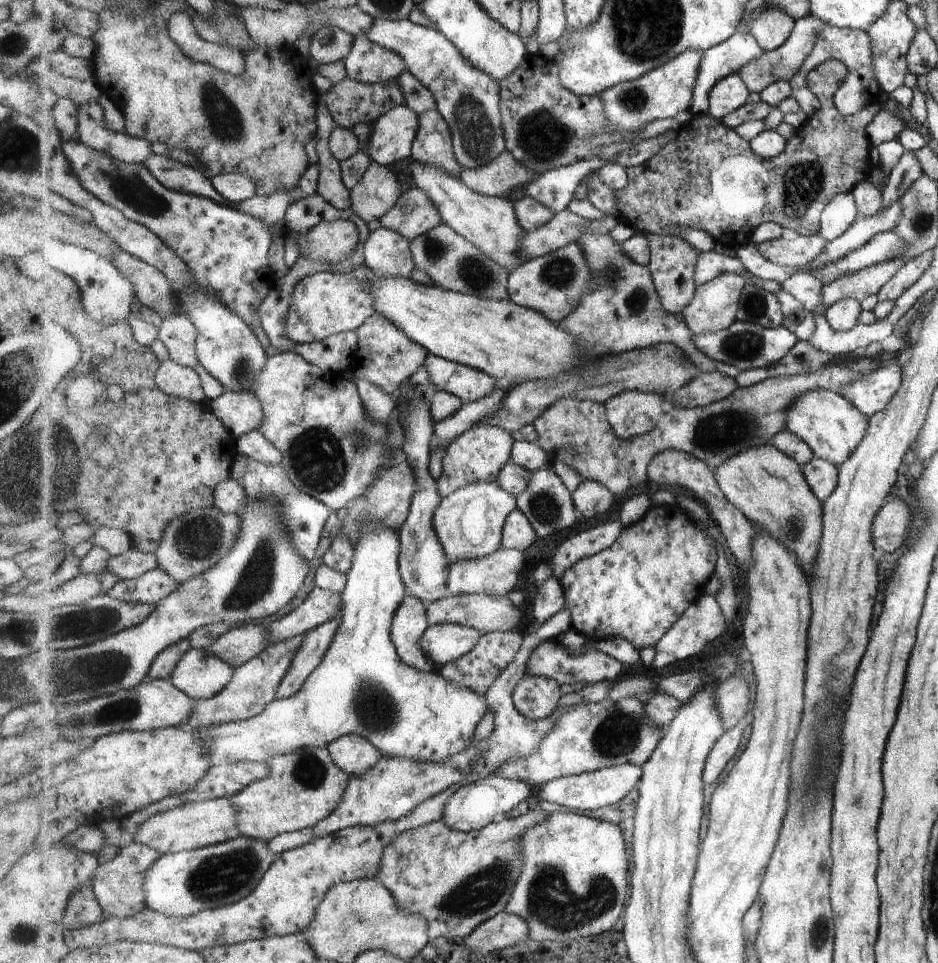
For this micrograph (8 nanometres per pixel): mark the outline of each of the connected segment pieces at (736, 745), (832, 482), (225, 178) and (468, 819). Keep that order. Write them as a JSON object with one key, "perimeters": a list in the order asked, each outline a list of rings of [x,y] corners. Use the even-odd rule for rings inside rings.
{"perimeters":[[[[744,720],[737,723],[731,730],[726,730],[725,734],[718,740],[718,744],[711,751],[710,757],[706,762],[706,770],[704,774],[705,786],[715,784],[721,774],[725,772],[725,768],[729,766],[729,762],[737,756],[739,748],[741,748],[741,740],[743,740]]],[[[815,456],[809,464],[803,465],[802,469],[805,471],[807,482],[810,483],[815,496],[822,503],[827,501],[838,484],[838,467]]],[[[221,173],[211,178],[213,186],[233,206],[239,206],[252,199],[257,192],[254,181],[249,175],[239,173]]],[[[501,775],[479,779],[471,785],[461,787],[447,803],[443,821],[453,830],[471,832],[493,824],[497,814],[507,814],[509,810],[517,808],[521,802],[525,802],[531,792],[535,791],[528,782],[517,779],[506,779]]]]}

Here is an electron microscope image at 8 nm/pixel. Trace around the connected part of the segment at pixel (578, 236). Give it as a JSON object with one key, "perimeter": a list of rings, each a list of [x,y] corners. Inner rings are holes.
{"perimeter":[[[569,210],[557,213],[545,226],[530,233],[524,232],[522,257],[529,260],[545,257],[557,249],[579,243],[587,233],[610,235],[619,223],[617,217],[609,215],[605,215],[601,220],[592,221]]]}

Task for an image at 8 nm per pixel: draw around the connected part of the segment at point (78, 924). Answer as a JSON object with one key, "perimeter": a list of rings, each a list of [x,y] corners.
{"perimeter":[[[93,888],[81,889],[74,894],[67,907],[63,927],[69,930],[81,930],[111,917],[102,909]]]}

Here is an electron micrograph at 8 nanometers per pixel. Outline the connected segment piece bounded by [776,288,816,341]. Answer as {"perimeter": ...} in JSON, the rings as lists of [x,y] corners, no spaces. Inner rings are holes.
{"perimeter":[[[783,288],[776,295],[786,315],[783,325],[791,329],[801,341],[808,341],[816,329],[816,314],[807,310],[800,300]]]}

